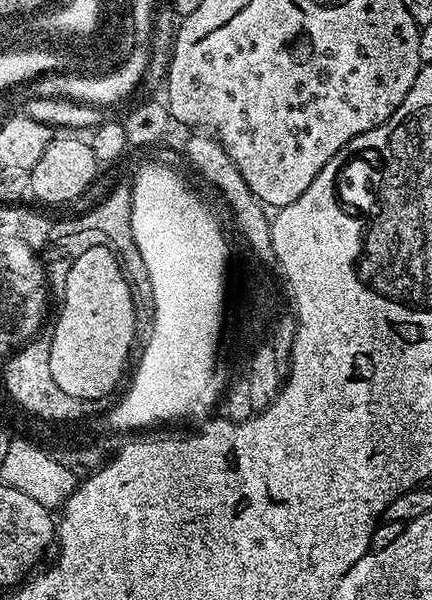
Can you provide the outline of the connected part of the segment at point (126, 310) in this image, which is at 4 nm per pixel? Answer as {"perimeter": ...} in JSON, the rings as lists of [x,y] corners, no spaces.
{"perimeter":[[[96,246],[84,252],[82,256],[71,259],[68,275],[64,278],[64,307],[60,310],[60,319],[56,330],[51,331],[50,372],[58,380],[58,388],[70,396],[104,398],[116,386],[120,373],[124,370],[124,361],[128,353],[133,353],[131,338],[134,336],[134,304],[128,281],[120,269],[120,259],[115,250]]]}

